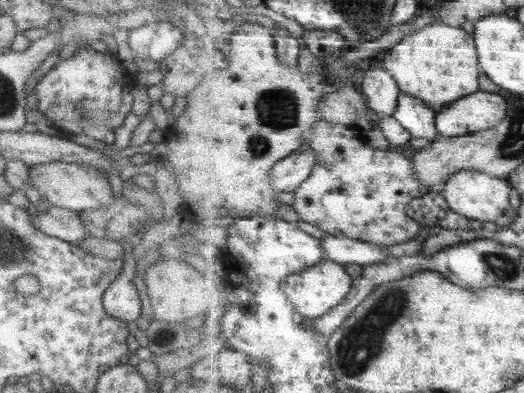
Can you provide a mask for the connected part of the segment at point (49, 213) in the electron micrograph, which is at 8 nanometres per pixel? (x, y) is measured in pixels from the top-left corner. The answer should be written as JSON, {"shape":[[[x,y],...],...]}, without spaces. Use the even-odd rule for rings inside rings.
{"shape":[[[51,206],[47,211],[31,216],[31,220],[41,232],[70,243],[83,241],[90,236],[79,213],[70,209]]]}

